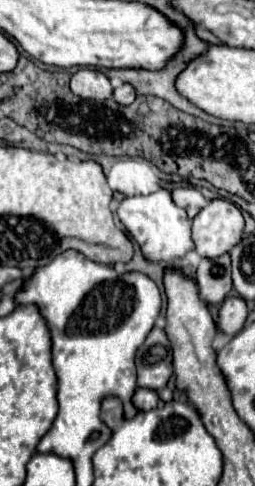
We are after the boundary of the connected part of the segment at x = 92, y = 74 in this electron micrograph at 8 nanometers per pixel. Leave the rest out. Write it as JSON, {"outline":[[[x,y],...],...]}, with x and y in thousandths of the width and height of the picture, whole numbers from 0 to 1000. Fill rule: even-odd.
{"outline":[[[310,140],[278,156],[278,189],[341,206],[412,206],[435,202],[443,181],[404,148],[365,140]]]}

